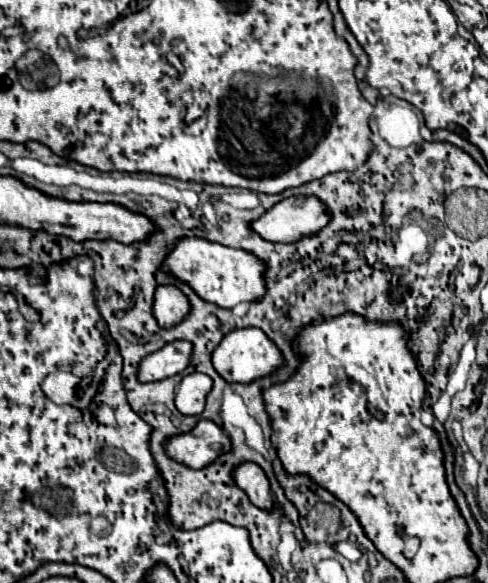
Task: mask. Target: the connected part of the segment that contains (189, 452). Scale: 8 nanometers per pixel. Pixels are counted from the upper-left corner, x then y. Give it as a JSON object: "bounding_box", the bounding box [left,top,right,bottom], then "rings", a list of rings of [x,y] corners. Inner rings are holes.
{"bounding_box":[166,420,230,470],"rings":[[[200,420],[192,432],[174,436],[166,442],[166,452],[170,458],[196,470],[206,468],[220,454],[230,452],[230,448],[230,438],[212,420]]]}

